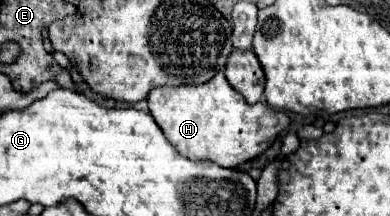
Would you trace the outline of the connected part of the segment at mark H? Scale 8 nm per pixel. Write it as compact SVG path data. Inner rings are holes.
M223 72L201 86L161 86L147 96L149 112L167 136L167 140L195 162L215 162L225 168L237 168L239 164L263 154L277 136L277 112L259 102L249 106L241 94L237 94L227 82Z

